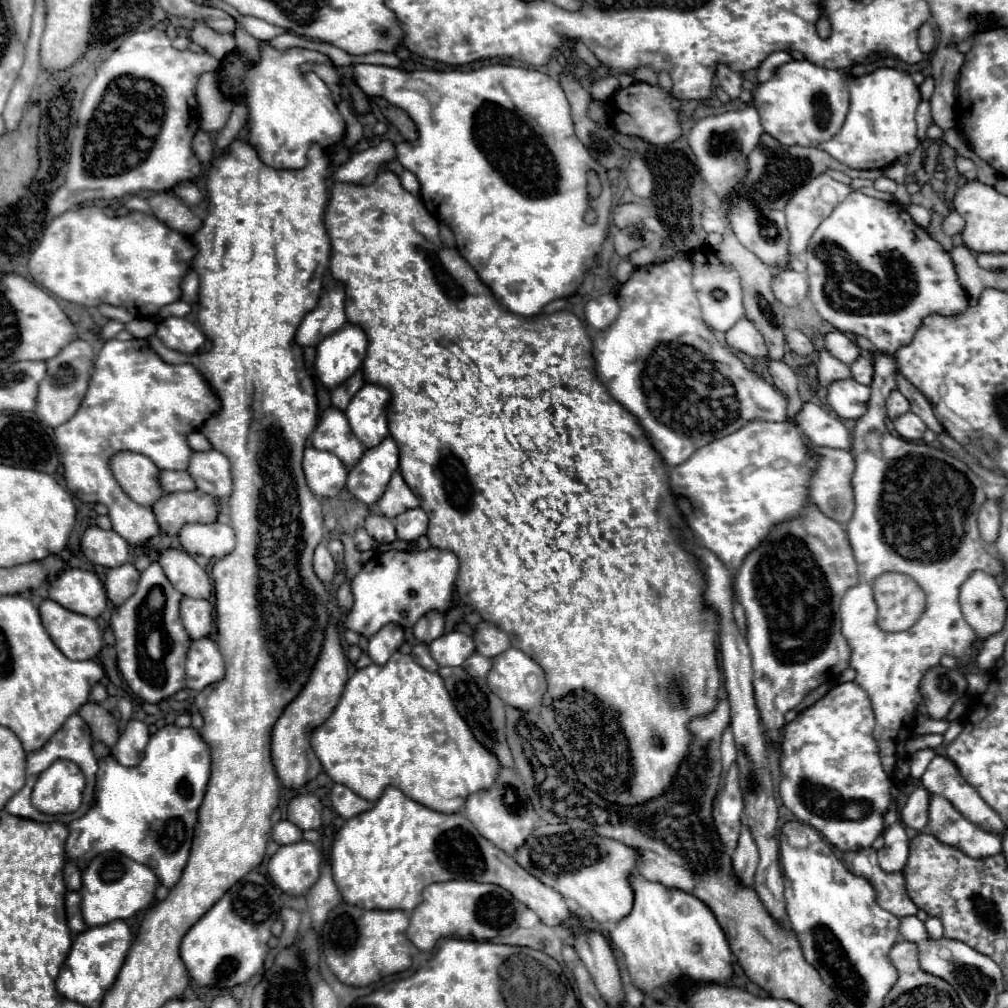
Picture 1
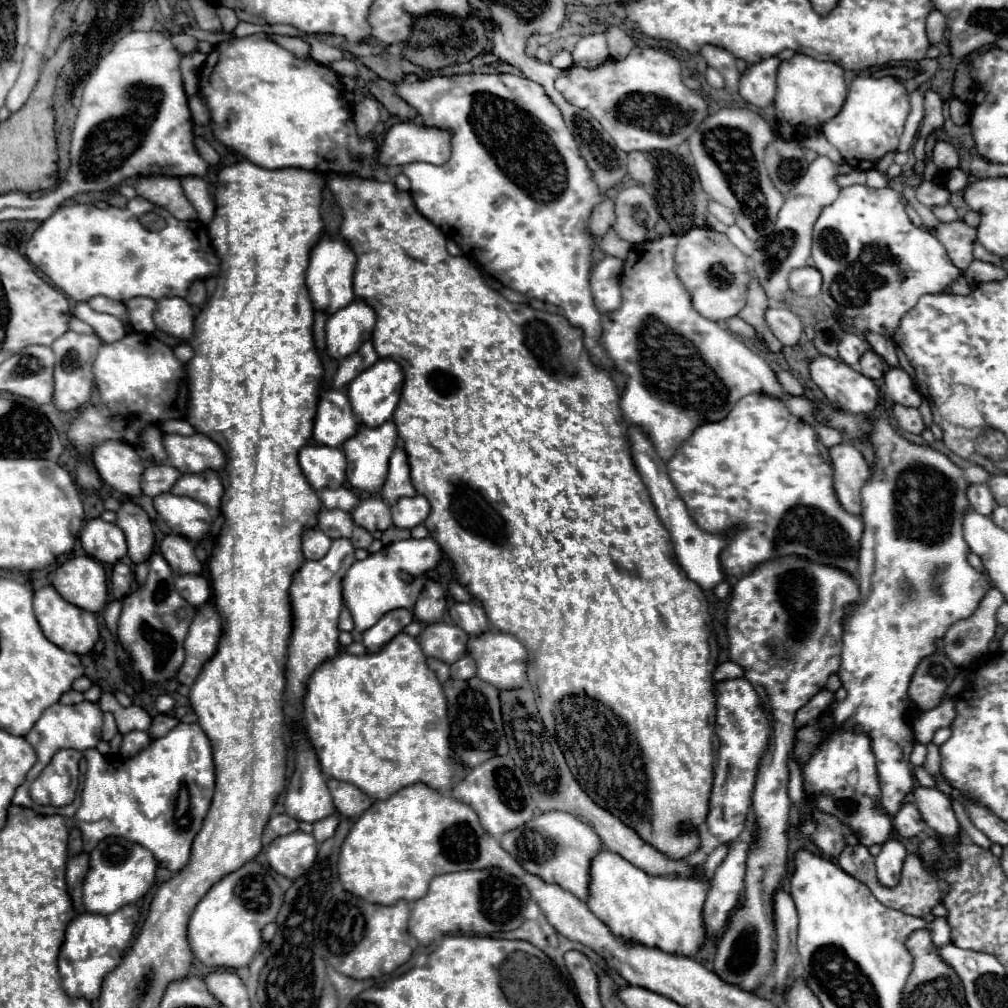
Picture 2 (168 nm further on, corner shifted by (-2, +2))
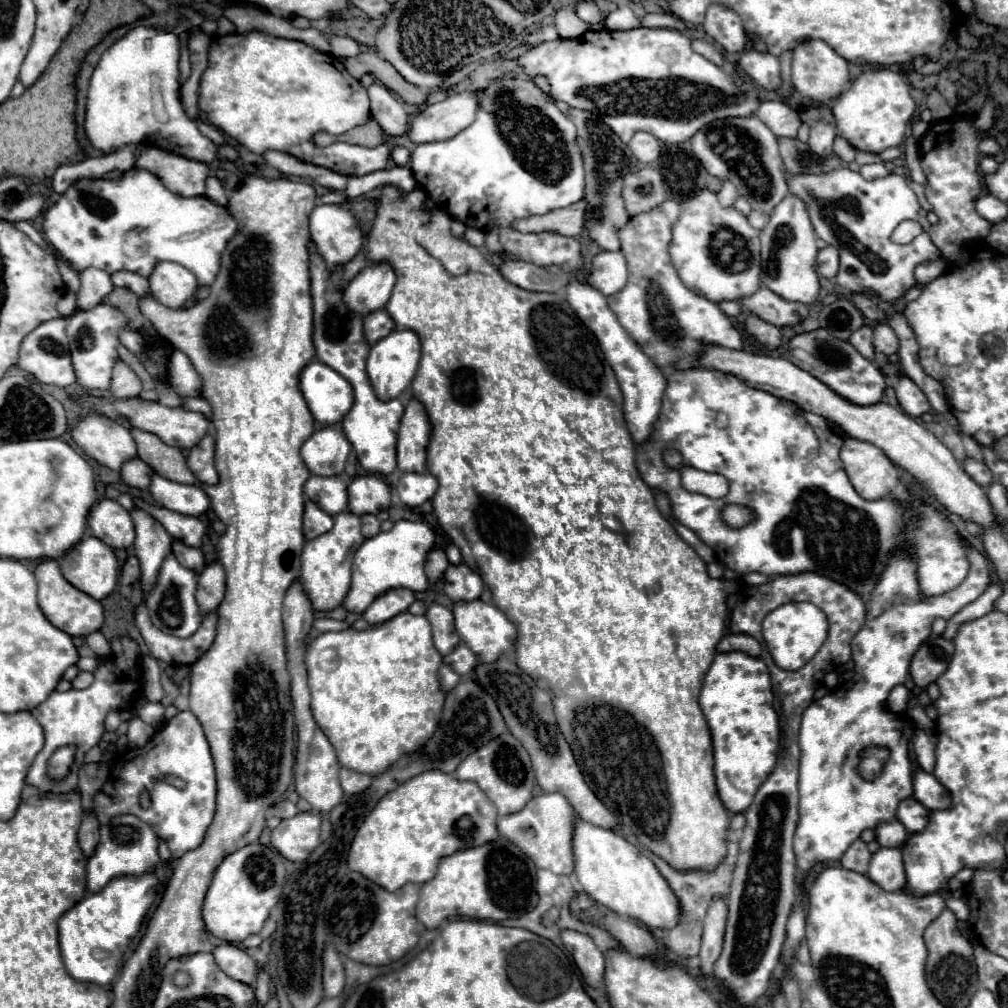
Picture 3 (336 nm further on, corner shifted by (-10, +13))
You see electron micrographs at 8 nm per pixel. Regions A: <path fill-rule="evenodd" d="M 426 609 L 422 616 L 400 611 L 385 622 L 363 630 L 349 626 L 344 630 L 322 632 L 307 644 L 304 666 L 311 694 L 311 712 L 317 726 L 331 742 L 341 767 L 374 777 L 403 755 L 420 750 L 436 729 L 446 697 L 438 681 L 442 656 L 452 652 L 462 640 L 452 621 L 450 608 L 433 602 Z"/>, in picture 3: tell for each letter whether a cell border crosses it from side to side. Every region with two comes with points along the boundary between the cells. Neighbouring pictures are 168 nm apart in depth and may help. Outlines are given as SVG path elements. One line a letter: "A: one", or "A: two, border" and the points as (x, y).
A: two, border (425, 615), (424, 617), (431, 629), (431, 641), (442, 655)

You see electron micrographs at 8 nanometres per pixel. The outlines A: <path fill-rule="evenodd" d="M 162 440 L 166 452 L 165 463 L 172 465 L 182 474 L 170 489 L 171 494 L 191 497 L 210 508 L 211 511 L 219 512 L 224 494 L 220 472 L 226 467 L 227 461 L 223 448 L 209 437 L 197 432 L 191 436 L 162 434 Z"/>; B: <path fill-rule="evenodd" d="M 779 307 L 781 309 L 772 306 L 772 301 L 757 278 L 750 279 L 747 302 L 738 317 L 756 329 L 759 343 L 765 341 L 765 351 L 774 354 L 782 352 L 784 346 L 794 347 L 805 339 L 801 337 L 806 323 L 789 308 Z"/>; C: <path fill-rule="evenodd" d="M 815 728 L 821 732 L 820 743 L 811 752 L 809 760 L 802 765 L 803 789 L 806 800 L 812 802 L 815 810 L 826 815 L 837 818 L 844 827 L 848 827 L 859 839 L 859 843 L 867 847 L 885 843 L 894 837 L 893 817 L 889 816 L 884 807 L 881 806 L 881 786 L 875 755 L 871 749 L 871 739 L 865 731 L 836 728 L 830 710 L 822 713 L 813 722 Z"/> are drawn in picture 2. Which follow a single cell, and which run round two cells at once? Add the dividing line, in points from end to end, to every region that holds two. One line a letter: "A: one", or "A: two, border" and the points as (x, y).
A: two, border (219, 472), (208, 469), (198, 474), (182, 474)
B: two, border (772, 306), (765, 313), (765, 319), (770, 331), (783, 346)
C: one

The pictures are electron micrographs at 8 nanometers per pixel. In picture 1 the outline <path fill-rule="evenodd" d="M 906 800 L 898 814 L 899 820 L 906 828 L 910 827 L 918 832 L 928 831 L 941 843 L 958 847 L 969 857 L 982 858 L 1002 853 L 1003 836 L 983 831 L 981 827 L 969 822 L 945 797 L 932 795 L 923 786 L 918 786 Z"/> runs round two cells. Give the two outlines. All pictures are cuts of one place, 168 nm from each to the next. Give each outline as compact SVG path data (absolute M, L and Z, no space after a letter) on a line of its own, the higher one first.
M918 786L906 799L905 805L899 809L899 820L903 826L915 831L927 831L929 822L930 793L923 786Z
M940 795L929 796L927 831L941 843L958 847L969 857L982 858L1002 853L1003 836L983 831L969 822Z

